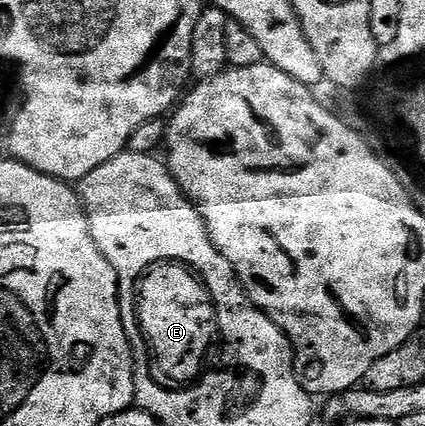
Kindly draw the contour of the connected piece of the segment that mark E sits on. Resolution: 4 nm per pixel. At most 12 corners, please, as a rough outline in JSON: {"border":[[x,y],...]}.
{"border":[[157,261],[137,293],[156,370],[189,385],[218,330],[209,288]]}

